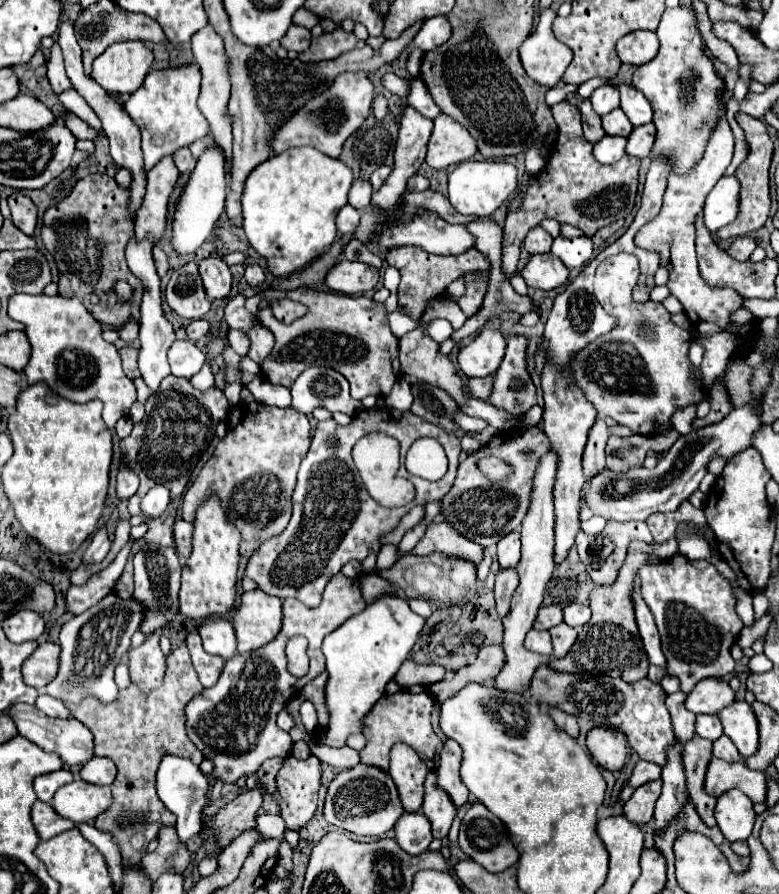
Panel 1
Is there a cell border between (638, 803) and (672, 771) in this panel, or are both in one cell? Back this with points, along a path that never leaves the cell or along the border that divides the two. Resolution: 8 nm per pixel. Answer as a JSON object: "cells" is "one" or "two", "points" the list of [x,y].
{"cells":"two","points":[[652,824],[653,816],[655,813],[656,801],[658,800],[660,792],[660,780]]}

